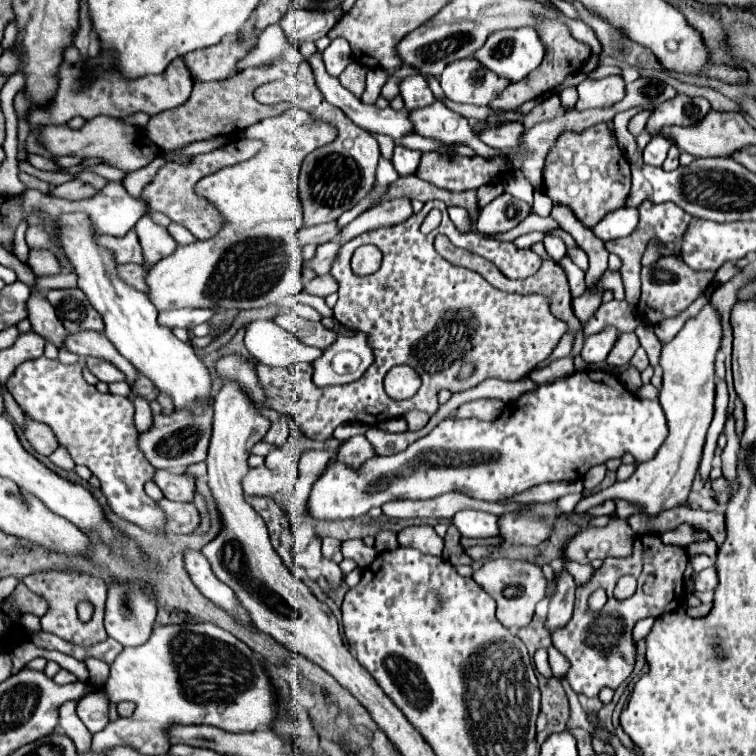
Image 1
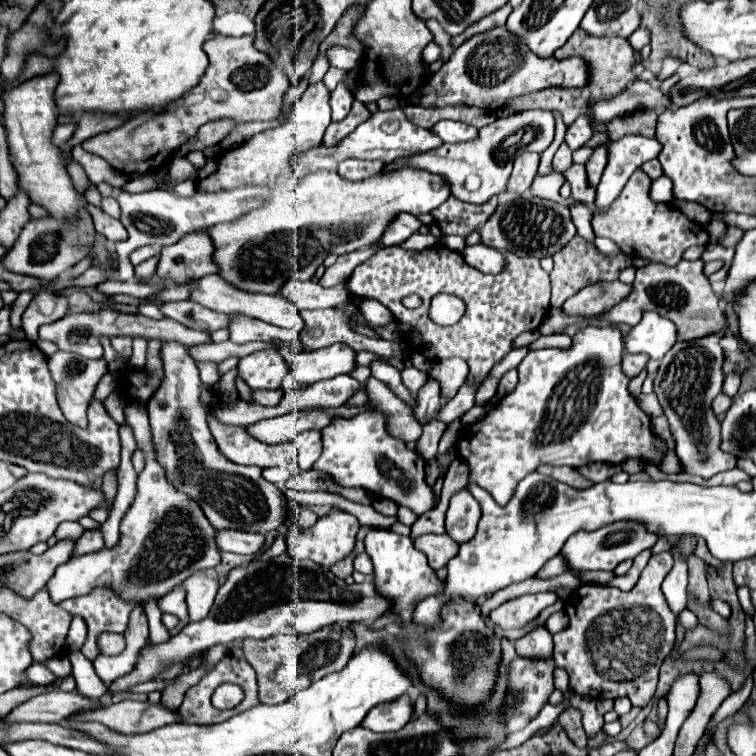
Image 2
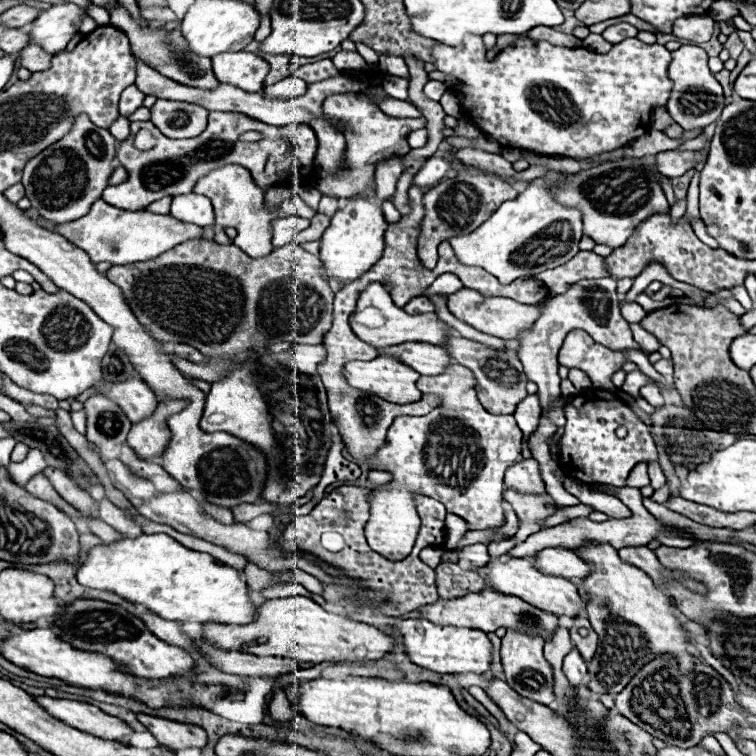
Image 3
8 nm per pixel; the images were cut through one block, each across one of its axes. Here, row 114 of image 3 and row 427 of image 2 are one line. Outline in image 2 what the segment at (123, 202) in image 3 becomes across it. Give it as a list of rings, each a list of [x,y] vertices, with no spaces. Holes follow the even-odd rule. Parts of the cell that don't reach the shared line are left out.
[[[208,416],[208,426],[222,456],[226,456],[236,464],[258,466],[258,468],[296,464],[294,442],[264,444],[254,436],[248,436],[244,426],[228,426],[216,420],[214,416]]]

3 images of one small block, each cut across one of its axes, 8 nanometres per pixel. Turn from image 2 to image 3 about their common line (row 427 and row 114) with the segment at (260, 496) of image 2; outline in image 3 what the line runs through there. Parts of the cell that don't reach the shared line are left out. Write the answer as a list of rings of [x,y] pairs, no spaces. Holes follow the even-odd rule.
[[[156,100],[152,110],[152,124],[164,134],[172,138],[198,136],[204,132],[208,122],[208,110],[188,102],[174,100]]]

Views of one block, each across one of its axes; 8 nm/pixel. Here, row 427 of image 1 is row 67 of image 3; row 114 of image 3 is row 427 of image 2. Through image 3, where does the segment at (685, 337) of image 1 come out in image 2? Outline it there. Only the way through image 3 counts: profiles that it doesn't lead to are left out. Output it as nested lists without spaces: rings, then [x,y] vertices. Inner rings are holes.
[[[718,332],[692,342],[676,342],[664,356],[654,378],[654,392],[670,422],[670,430],[676,440],[676,454],[684,466],[684,472],[698,474],[702,478],[736,468],[736,458],[720,450],[720,422],[710,410],[712,400],[720,394],[724,382],[724,352],[718,344],[720,338],[722,334]]]

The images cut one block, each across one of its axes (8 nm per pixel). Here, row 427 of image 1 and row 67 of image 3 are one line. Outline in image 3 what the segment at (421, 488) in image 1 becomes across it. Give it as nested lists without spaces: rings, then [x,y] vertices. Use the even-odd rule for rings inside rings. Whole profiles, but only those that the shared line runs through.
[[[468,36],[468,40],[464,42],[464,46],[456,46],[456,48],[450,48],[446,44],[438,44],[434,48],[434,54],[436,58],[434,66],[436,70],[444,72],[444,74],[450,74],[454,76],[458,82],[456,86],[452,86],[450,90],[456,92],[458,100],[460,100],[460,106],[462,110],[468,112],[468,118],[484,132],[492,134],[500,144],[504,146],[510,146],[510,148],[520,148],[520,150],[530,150],[530,152],[536,152],[536,154],[546,154],[546,156],[576,156],[576,158],[586,158],[586,156],[594,156],[594,154],[600,154],[600,152],[608,152],[608,150],[616,150],[616,148],[622,148],[626,146],[628,142],[640,138],[642,134],[646,134],[650,130],[650,118],[652,118],[652,112],[656,106],[664,106],[666,100],[668,100],[668,92],[672,90],[672,82],[668,80],[668,64],[670,64],[670,52],[660,46],[660,44],[644,44],[640,42],[638,38],[628,38],[620,44],[614,44],[610,52],[606,54],[596,54],[596,52],[590,52],[586,48],[566,48],[566,46],[552,46],[548,42],[534,42],[530,40],[528,36],[520,36],[514,44],[502,48],[492,60],[486,60],[486,48],[482,44],[482,38],[480,36]]]

